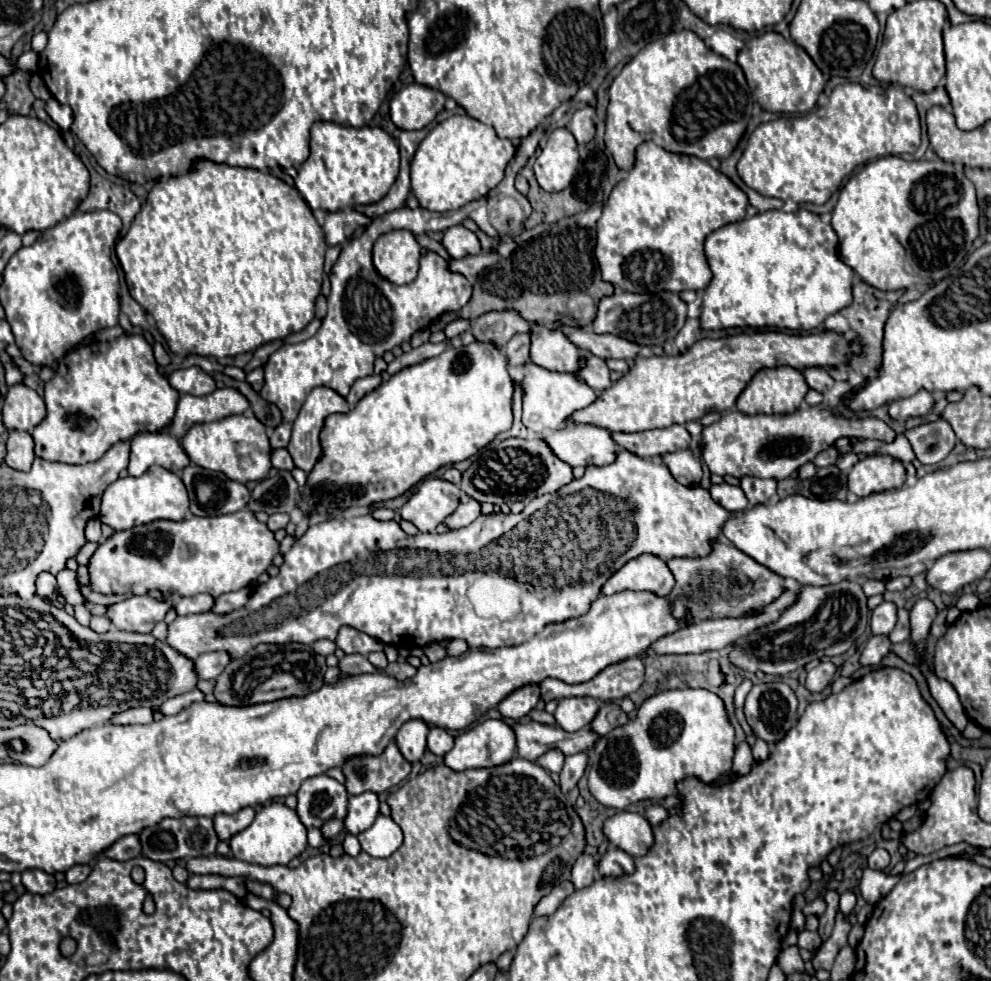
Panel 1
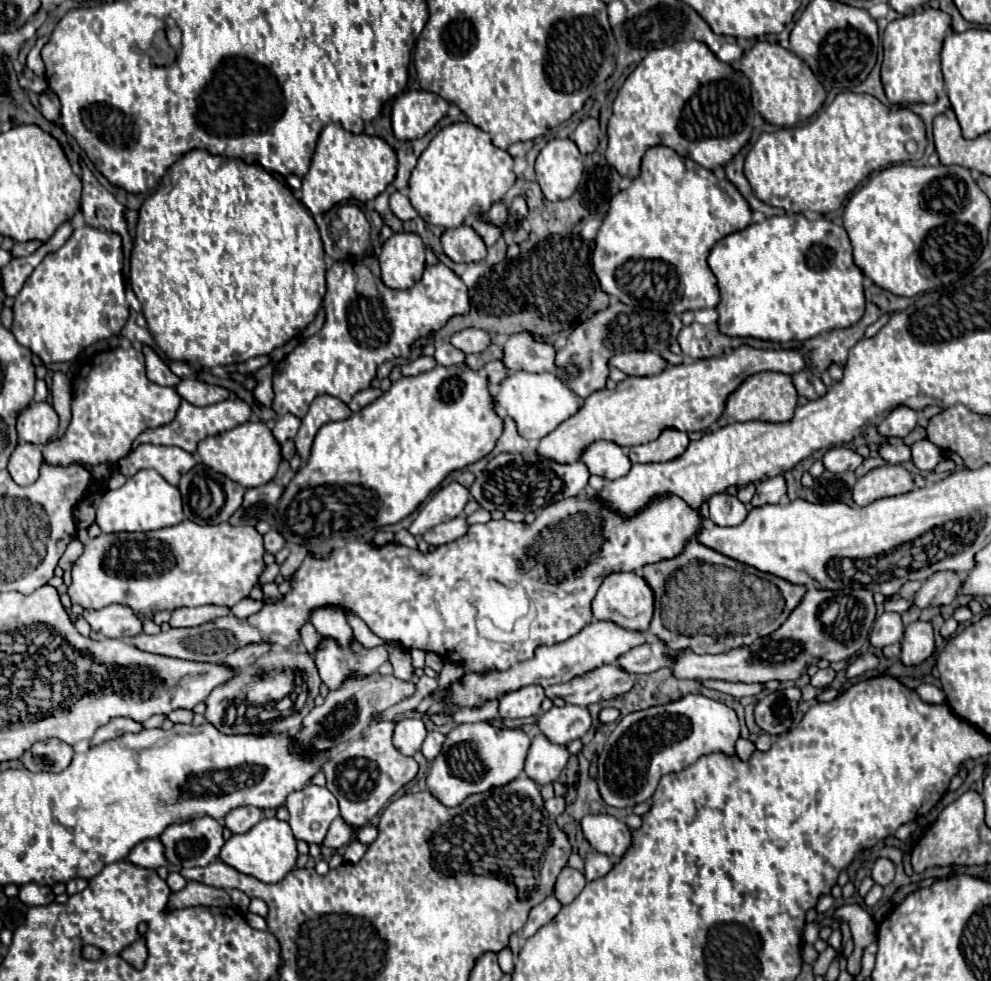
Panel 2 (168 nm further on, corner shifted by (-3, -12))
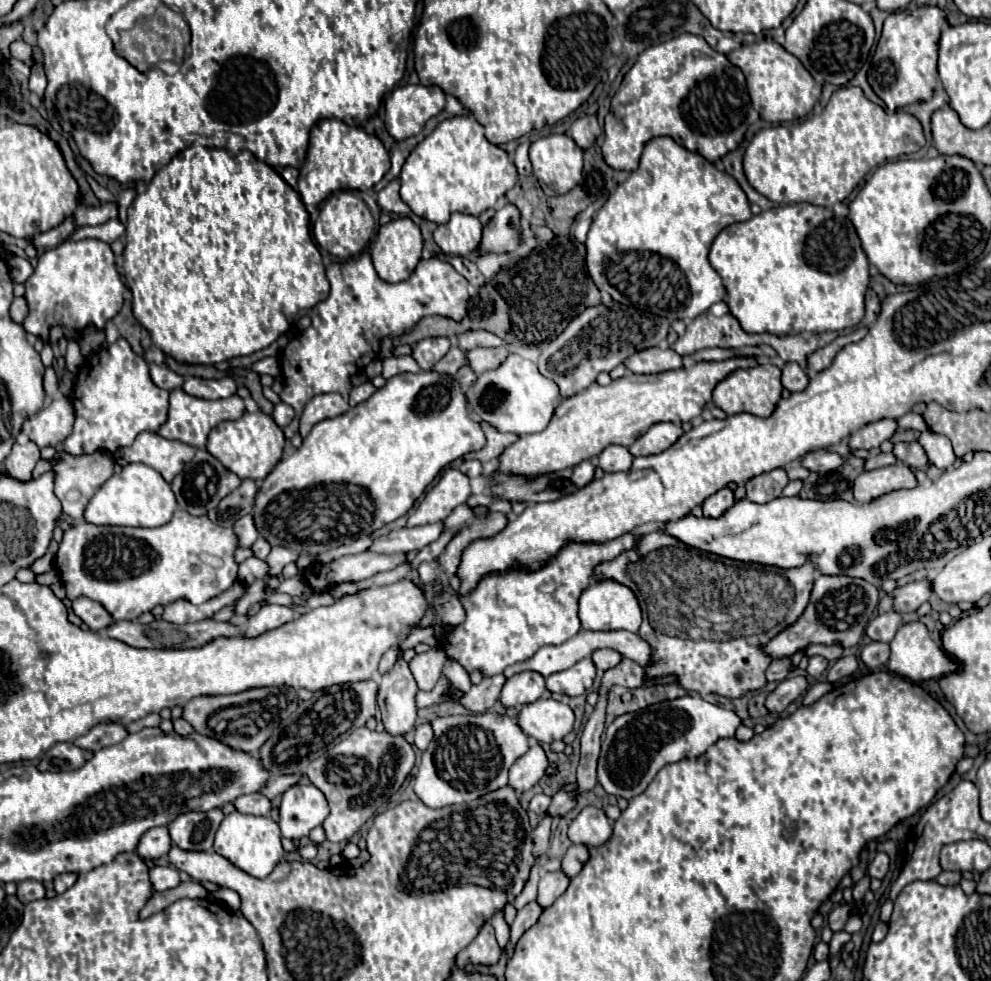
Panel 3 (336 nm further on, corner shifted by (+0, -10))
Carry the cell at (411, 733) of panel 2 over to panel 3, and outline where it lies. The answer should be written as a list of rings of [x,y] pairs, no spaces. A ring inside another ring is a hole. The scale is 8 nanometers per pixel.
[[[398,658],[394,668],[380,678],[378,708],[382,712],[382,724],[390,736],[406,736],[416,724],[414,696],[418,686],[412,678],[408,662]]]

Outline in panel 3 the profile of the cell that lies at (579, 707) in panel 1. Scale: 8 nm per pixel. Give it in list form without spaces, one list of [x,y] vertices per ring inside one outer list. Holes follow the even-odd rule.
[[[540,698],[532,706],[522,706],[518,724],[524,734],[536,738],[542,744],[562,740],[574,728],[574,712],[568,704],[554,698]]]

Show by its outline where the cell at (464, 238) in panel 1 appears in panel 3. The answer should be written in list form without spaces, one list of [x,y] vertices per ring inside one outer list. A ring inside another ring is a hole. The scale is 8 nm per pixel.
[[[454,212],[446,224],[434,230],[434,240],[448,256],[468,256],[482,240],[482,224],[474,216]]]

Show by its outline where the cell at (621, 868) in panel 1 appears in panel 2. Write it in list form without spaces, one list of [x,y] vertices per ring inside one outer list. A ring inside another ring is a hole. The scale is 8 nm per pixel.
[[[589,852],[585,856],[585,878],[587,880],[595,880],[595,878],[601,878],[605,876],[609,870],[613,868],[613,862],[609,860],[609,856],[605,854],[599,854],[599,852]]]

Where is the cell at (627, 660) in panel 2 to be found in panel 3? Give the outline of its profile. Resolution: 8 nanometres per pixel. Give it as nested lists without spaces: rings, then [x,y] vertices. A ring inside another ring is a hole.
[[[604,648],[604,650],[596,650],[596,652],[592,654],[592,660],[594,660],[598,672],[606,672],[606,670],[618,666],[618,664],[622,662],[622,658],[624,658],[624,656],[622,656],[620,652],[616,652],[616,650],[608,650],[608,648]]]

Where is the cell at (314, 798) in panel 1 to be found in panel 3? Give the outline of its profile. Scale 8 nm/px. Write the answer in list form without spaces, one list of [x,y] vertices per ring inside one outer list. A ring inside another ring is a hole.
[[[296,784],[282,794],[280,830],[284,838],[300,840],[330,814],[326,796],[314,784]]]

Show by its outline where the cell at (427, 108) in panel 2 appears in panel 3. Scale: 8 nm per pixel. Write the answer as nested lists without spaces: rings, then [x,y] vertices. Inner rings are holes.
[[[398,86],[384,100],[386,130],[394,140],[416,136],[422,126],[444,108],[444,92],[438,86]]]

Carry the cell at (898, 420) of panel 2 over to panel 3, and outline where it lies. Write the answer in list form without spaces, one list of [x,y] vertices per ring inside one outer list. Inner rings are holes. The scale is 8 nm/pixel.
[[[882,418],[882,420],[876,420],[876,422],[870,422],[866,426],[862,426],[860,430],[856,430],[848,444],[852,450],[858,450],[858,448],[876,448],[880,446],[884,440],[890,440],[892,434],[898,430],[898,422],[894,418]]]

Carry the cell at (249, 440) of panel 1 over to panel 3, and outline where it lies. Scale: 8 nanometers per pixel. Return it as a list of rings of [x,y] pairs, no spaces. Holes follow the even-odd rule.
[[[264,412],[256,414],[244,414],[240,420],[234,422],[220,422],[208,436],[206,450],[218,458],[230,472],[234,472],[238,478],[250,478],[250,480],[264,480],[274,466],[282,458],[282,448],[284,448],[284,434],[272,422],[270,416]]]

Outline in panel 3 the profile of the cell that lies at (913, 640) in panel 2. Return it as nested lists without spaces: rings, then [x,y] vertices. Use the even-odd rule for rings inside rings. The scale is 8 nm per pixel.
[[[922,622],[902,624],[900,630],[896,632],[894,640],[890,642],[890,650],[892,650],[890,660],[888,660],[890,672],[900,674],[900,676],[904,676],[904,678],[908,678],[908,680],[914,680],[914,682],[948,674],[948,672],[952,672],[954,666],[956,666],[956,664],[938,648],[938,644],[934,644],[934,640],[932,640],[930,634],[928,634],[928,628],[926,628]]]

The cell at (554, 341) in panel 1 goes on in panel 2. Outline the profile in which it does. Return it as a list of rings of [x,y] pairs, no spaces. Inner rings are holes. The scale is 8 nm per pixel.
[[[511,334],[503,340],[503,364],[509,372],[555,372],[555,348],[535,342],[531,334]]]

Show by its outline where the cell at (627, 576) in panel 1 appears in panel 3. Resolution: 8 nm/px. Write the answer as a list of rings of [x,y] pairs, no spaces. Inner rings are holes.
[[[596,580],[580,596],[580,622],[584,630],[630,630],[638,632],[642,610],[634,592],[616,580]]]

